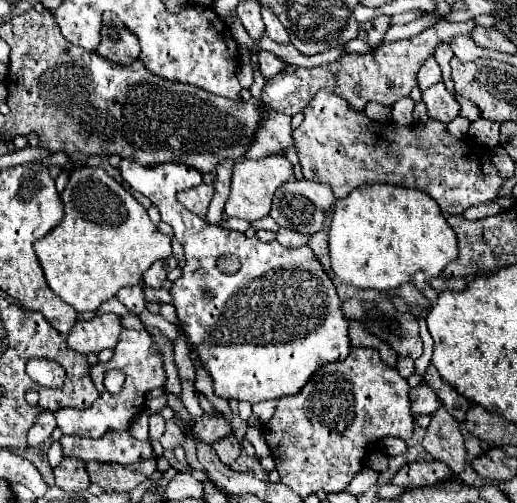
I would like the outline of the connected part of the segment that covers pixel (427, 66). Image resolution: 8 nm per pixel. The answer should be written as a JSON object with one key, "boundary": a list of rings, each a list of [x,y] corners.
{"boundary":[[[430,56],[424,62],[422,70],[418,72],[418,86],[420,86],[420,90],[424,90],[424,88],[430,88],[430,86],[438,84],[440,80],[442,80],[442,70],[440,70],[438,62],[434,60],[434,56]]]}

